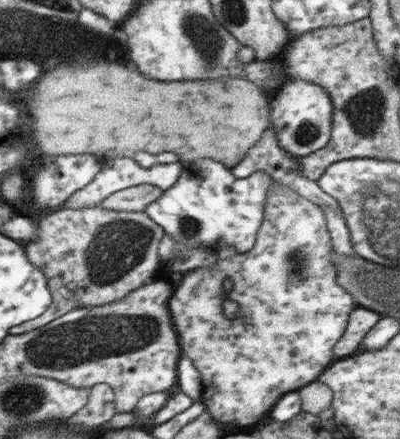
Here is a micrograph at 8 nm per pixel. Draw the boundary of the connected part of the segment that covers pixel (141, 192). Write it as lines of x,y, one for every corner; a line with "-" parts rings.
154,185
133,186
109,195
99,206
115,211
143,212
153,200
159,199
163,192

